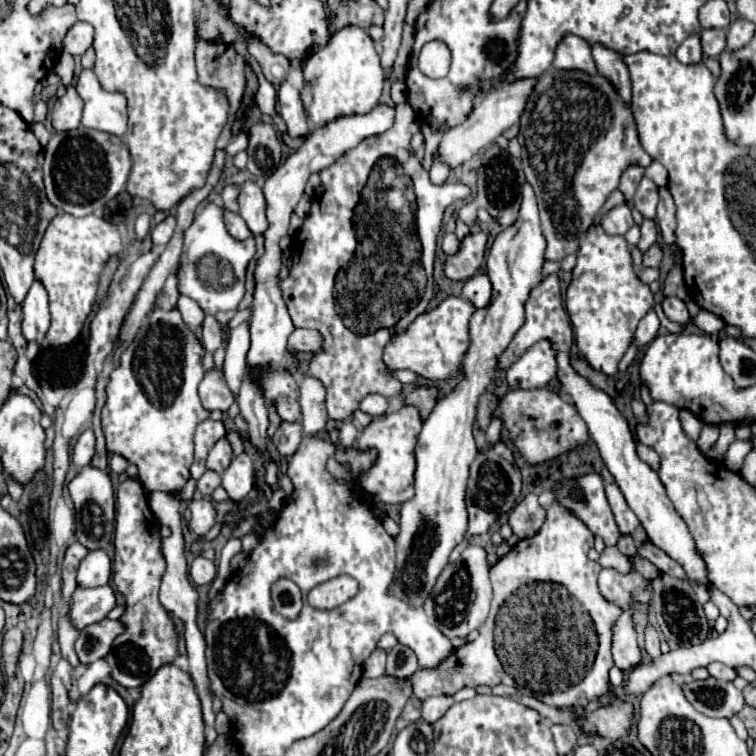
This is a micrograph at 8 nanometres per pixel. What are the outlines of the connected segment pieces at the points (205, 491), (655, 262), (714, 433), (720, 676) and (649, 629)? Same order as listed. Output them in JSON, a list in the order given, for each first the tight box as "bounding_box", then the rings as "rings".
[{"bounding_box":[197,470,221,496],"rings":[[[207,470],[199,480],[197,480],[197,490],[203,494],[203,496],[209,496],[217,486],[221,484],[221,476],[213,470]]]},{"bounding_box":[643,244,663,268],"rings":[[[653,244],[653,246],[643,254],[643,266],[659,268],[659,264],[661,264],[661,256],[663,256],[663,252],[661,252],[659,244]]]},{"bounding_box":[699,424,719,452],"rings":[[[705,424],[699,436],[699,450],[701,452],[708,452],[708,450],[715,444],[719,437],[719,427],[712,424]]]},{"bounding_box":[707,662,737,680],"rings":[[[719,662],[709,664],[707,670],[709,670],[709,674],[711,674],[713,678],[717,678],[717,680],[735,680],[735,678],[737,678],[737,672],[735,672],[733,668],[729,668],[729,666],[725,666],[725,664],[719,664]]]},{"bounding_box":[645,622,661,658],"rings":[[[651,622],[645,626],[645,650],[647,650],[647,654],[651,658],[657,658],[661,654],[661,650],[659,650],[659,634],[657,634],[657,630],[655,630],[655,626]]]}]

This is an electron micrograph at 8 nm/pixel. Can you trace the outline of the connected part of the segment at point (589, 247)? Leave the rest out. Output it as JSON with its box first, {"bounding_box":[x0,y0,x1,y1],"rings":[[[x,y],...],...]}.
{"bounding_box":[565,224,653,376],"rings":[[[599,224],[589,228],[579,246],[565,304],[575,328],[579,352],[593,370],[615,376],[617,364],[627,352],[639,320],[653,308],[653,294],[633,272],[633,260],[623,236],[609,236]]]}

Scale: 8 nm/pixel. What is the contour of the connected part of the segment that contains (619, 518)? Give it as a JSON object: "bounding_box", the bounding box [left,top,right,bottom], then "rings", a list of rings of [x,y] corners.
{"bounding_box":[605,484,639,534],"rings":[[[607,484],[605,486],[605,492],[607,492],[607,500],[611,504],[611,510],[615,514],[615,522],[621,530],[621,534],[633,534],[635,528],[639,526],[639,520],[635,516],[635,512],[627,506],[621,490],[617,484]]]}

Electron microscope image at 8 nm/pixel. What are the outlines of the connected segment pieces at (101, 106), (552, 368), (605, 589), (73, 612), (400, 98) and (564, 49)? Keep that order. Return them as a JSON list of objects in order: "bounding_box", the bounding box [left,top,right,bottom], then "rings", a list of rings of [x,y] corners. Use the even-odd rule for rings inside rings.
[{"bounding_box":[77,70,127,136],"rings":[[[93,70],[79,74],[77,92],[85,100],[81,124],[85,128],[123,136],[127,130],[127,102],[119,92],[105,92]]]},{"bounding_box":[507,340,557,390],"rings":[[[539,340],[533,344],[509,370],[507,382],[513,388],[533,390],[543,388],[557,374],[557,350],[551,340]]]},{"bounding_box":[599,568,651,638],"rings":[[[603,568],[599,574],[599,590],[601,594],[627,610],[631,606],[631,594],[637,596],[639,608],[635,610],[635,624],[639,638],[643,638],[643,626],[647,624],[647,604],[651,600],[651,584],[639,572],[631,572],[627,576],[619,574],[613,568]]]},{"bounding_box":[69,586,115,630],"rings":[[[77,586],[71,596],[69,618],[77,630],[83,630],[89,624],[101,622],[113,608],[115,608],[115,594],[111,586],[97,586],[97,588]]]},{"bounding_box":[390,81,407,105],"rings":[[[396,81],[392,83],[390,94],[396,105],[405,102],[407,100],[407,86],[405,82]]]},{"bounding_box":[553,34,597,76],"rings":[[[573,34],[565,36],[563,42],[557,46],[553,66],[559,70],[589,72],[589,76],[597,72],[597,66],[593,64],[593,56],[589,52],[589,44],[583,38],[573,36]]]}]

